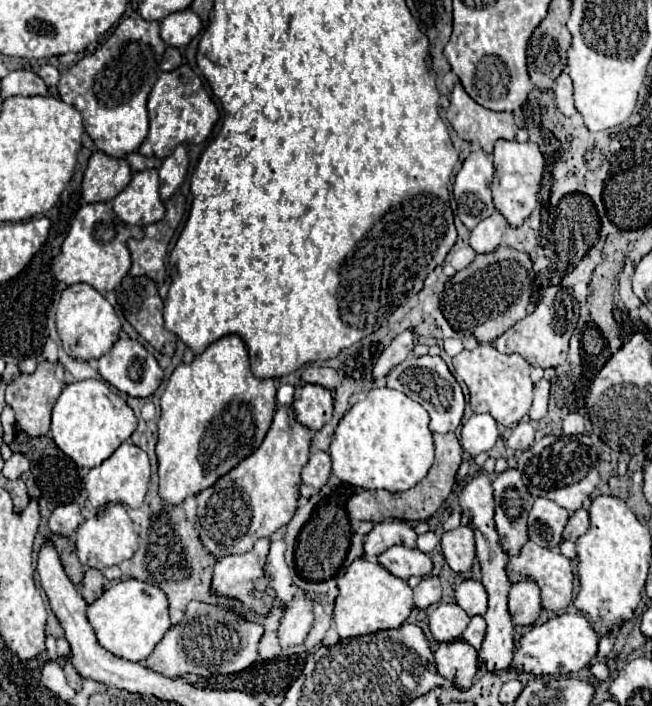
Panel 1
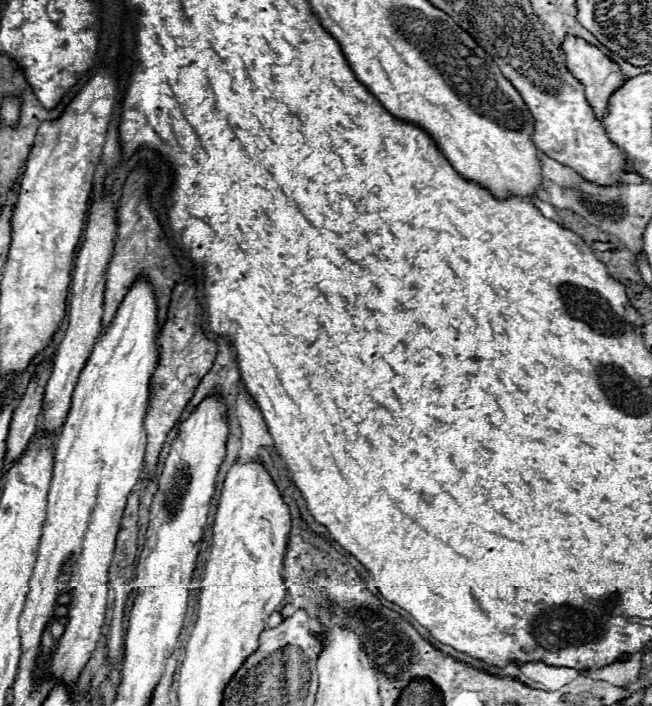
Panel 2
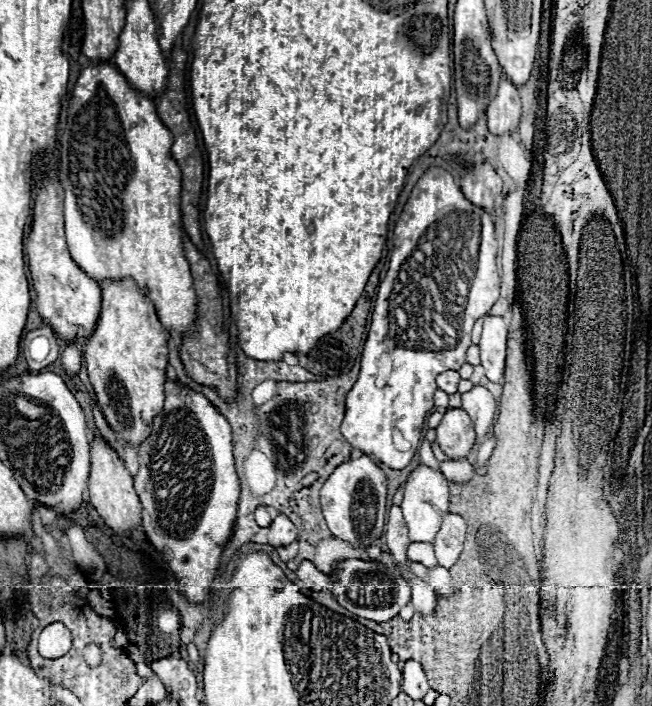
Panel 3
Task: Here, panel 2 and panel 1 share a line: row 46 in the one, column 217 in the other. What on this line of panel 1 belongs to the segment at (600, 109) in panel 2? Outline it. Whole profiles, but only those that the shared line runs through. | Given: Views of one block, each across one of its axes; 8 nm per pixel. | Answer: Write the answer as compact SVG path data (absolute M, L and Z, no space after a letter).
M262 538L256 542L256 546L250 552L240 554L240 556L226 556L218 560L214 566L214 574L212 574L210 594L238 600L244 606L244 610L252 612L254 616L266 616L274 606L280 606L276 592L270 588L270 580L266 578L266 572L264 572L268 550L270 550L270 540Z

